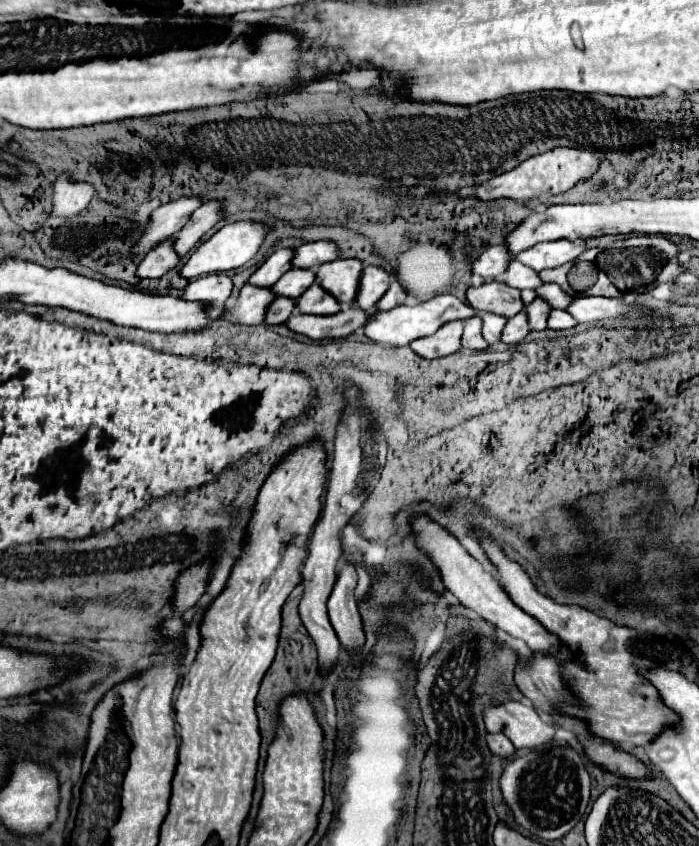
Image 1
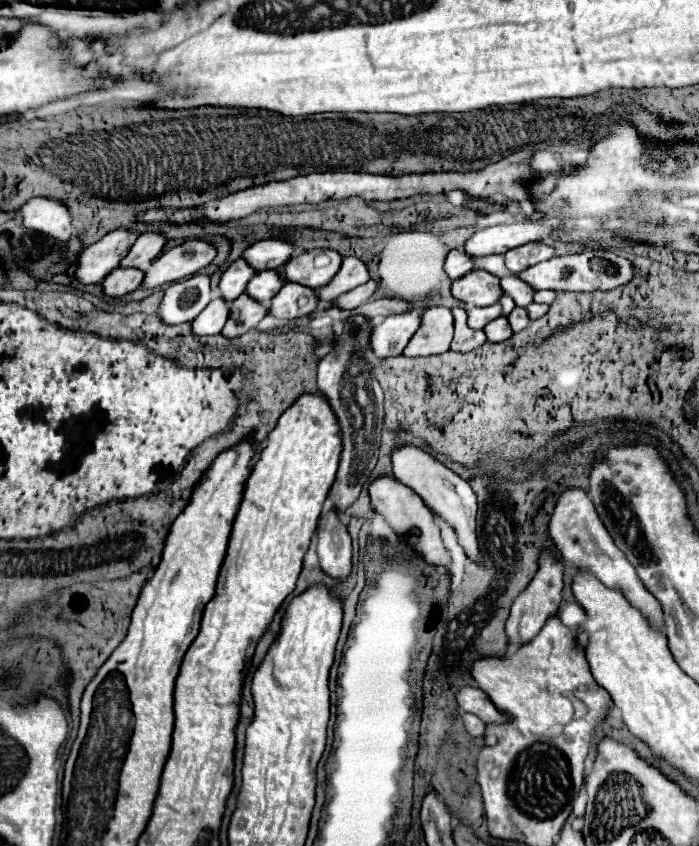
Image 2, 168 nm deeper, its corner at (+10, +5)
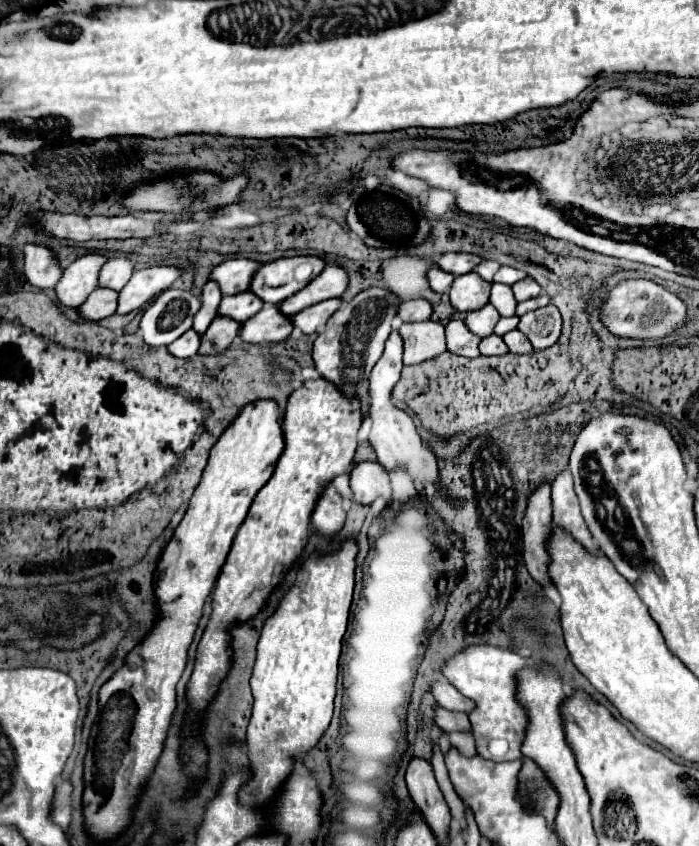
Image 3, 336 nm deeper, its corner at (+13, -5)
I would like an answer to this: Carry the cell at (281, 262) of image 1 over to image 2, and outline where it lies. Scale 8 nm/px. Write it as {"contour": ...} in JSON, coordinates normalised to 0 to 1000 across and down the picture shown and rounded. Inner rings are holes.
{"contour":[[[346,305],[338,307],[335,312],[329,312],[315,326],[315,336],[312,336],[315,352],[320,357],[338,355],[349,345],[358,326],[363,326],[363,324],[366,324],[363,317],[352,317],[352,312],[346,312]]]}

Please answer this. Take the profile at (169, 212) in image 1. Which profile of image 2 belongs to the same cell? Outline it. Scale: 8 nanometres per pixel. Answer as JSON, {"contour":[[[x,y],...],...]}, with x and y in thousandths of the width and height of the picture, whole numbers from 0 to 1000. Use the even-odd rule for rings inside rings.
{"contour":[[[172,270],[152,277],[140,286],[123,291],[109,303],[106,329],[114,336],[146,333],[169,314],[169,307],[175,307],[175,303],[186,296],[186,288],[192,288],[195,281],[197,277],[186,277],[177,270]]]}

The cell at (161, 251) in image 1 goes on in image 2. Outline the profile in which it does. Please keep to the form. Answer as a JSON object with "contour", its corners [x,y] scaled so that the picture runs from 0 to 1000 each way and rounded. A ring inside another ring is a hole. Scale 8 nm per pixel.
{"contour":[[[163,317],[149,329],[149,333],[143,338],[146,338],[146,345],[155,352],[172,355],[180,348],[186,348],[189,343],[195,343],[200,338],[200,333],[203,333],[203,319],[195,319],[195,317]]]}

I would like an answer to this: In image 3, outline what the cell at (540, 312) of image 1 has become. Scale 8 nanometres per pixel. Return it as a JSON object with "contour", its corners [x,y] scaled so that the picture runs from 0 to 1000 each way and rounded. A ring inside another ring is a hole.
{"contour":[[[740,388],[731,390],[731,392],[725,392],[720,397],[720,402],[722,402],[728,416],[737,416],[737,418],[751,418],[751,416],[760,416],[760,411],[763,411],[760,404],[754,402],[754,397],[748,392],[742,392]]]}

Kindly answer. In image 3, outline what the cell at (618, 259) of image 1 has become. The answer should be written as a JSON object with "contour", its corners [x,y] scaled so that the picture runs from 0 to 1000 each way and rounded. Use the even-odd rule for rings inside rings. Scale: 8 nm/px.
{"contour":[[[757,326],[734,336],[734,348],[737,348],[737,352],[740,352],[742,357],[771,350],[771,345],[774,345],[774,339],[763,329],[757,329]]]}

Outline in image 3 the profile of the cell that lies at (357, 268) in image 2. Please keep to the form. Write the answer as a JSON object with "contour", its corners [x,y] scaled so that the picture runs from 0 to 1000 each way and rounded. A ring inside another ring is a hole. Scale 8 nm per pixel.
{"contour":[[[468,314],[433,343],[428,343],[416,352],[411,352],[405,359],[399,359],[399,364],[405,371],[428,371],[428,366],[448,362],[451,357],[485,352],[496,343],[496,338],[499,338],[499,324],[485,314]]]}

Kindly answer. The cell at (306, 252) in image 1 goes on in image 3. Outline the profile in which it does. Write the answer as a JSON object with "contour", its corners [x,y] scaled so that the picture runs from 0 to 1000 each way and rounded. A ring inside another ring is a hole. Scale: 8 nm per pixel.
{"contour":[[[330,305],[305,317],[302,331],[313,333],[319,348],[351,345],[353,338],[359,336],[359,324],[365,324],[365,319],[371,319],[371,314],[376,314],[376,312],[368,307]]]}

